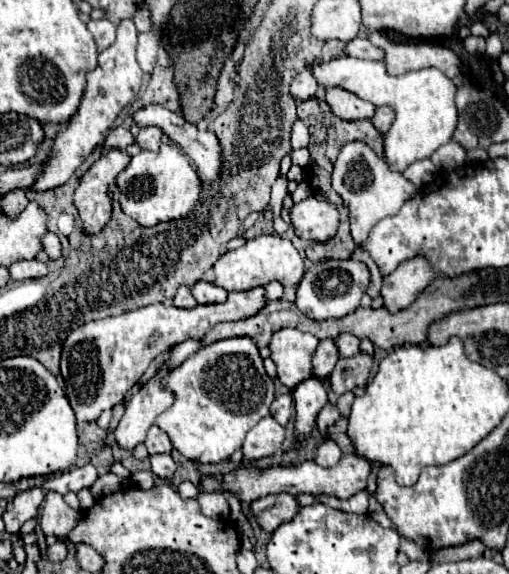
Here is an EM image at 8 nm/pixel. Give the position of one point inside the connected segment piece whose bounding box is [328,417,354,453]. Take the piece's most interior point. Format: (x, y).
(338, 432)

